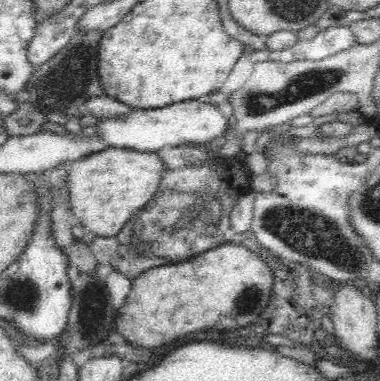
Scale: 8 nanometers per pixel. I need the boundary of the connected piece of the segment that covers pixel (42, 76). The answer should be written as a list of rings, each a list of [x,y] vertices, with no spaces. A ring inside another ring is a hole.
[[[76,29],[69,43],[47,63],[34,70],[25,83],[24,98],[33,108],[41,111],[43,116],[47,116],[47,121],[56,128],[74,117],[79,105],[90,100],[89,97],[101,97],[105,94],[98,74],[98,49],[102,33],[103,31],[98,31],[98,29],[91,29],[91,31]]]

